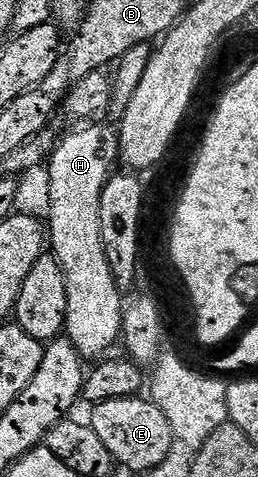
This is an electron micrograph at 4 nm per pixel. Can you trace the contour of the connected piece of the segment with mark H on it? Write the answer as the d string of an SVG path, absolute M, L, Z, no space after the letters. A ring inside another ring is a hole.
M93 124L90 128L81 128L78 132L73 132L65 141L63 139L54 147L51 155L51 159L48 161L48 168L51 174L51 196L50 196L50 208L47 215L47 232L51 237L51 252L56 256L58 262L61 264L62 270L65 272L66 278L66 294L69 298L69 305L66 308L66 320L64 331L67 333L67 339L77 348L82 357L89 358L89 356L99 356L97 358L104 357L109 347L113 343L122 339L122 324L125 318L125 308L123 307L123 300L121 302L121 292L119 289L119 283L113 274L113 268L108 262L107 250L104 249L103 242L103 222L100 221L100 200L103 198L103 190L105 184L108 182L110 176L115 172L115 167L118 163L121 154L121 137L116 127L108 128L105 124Z

